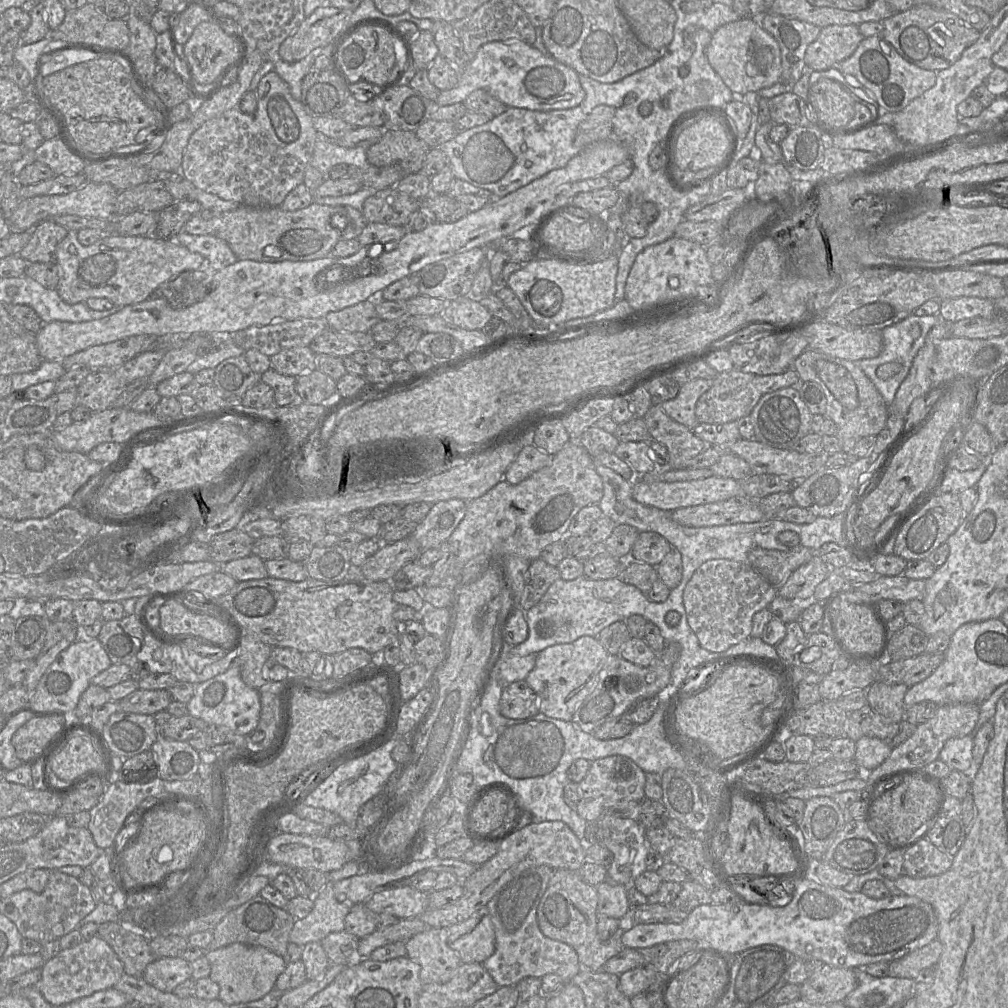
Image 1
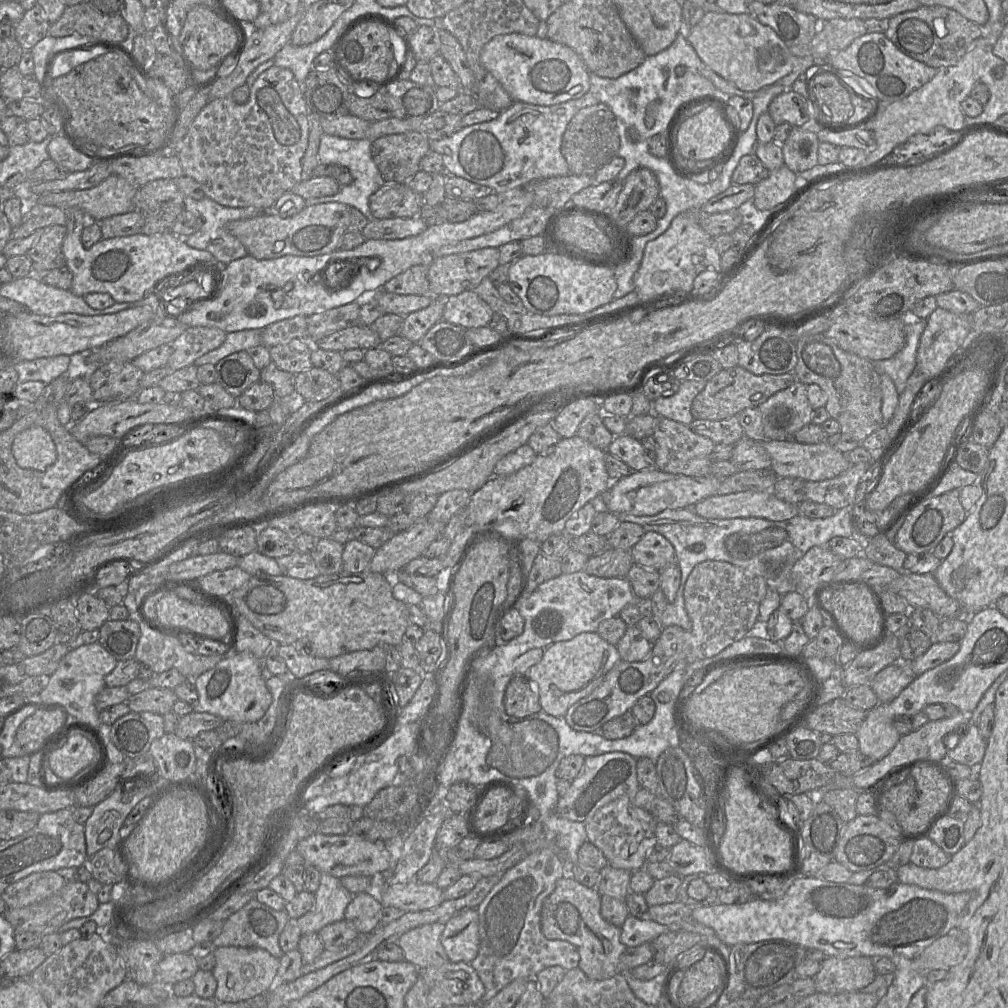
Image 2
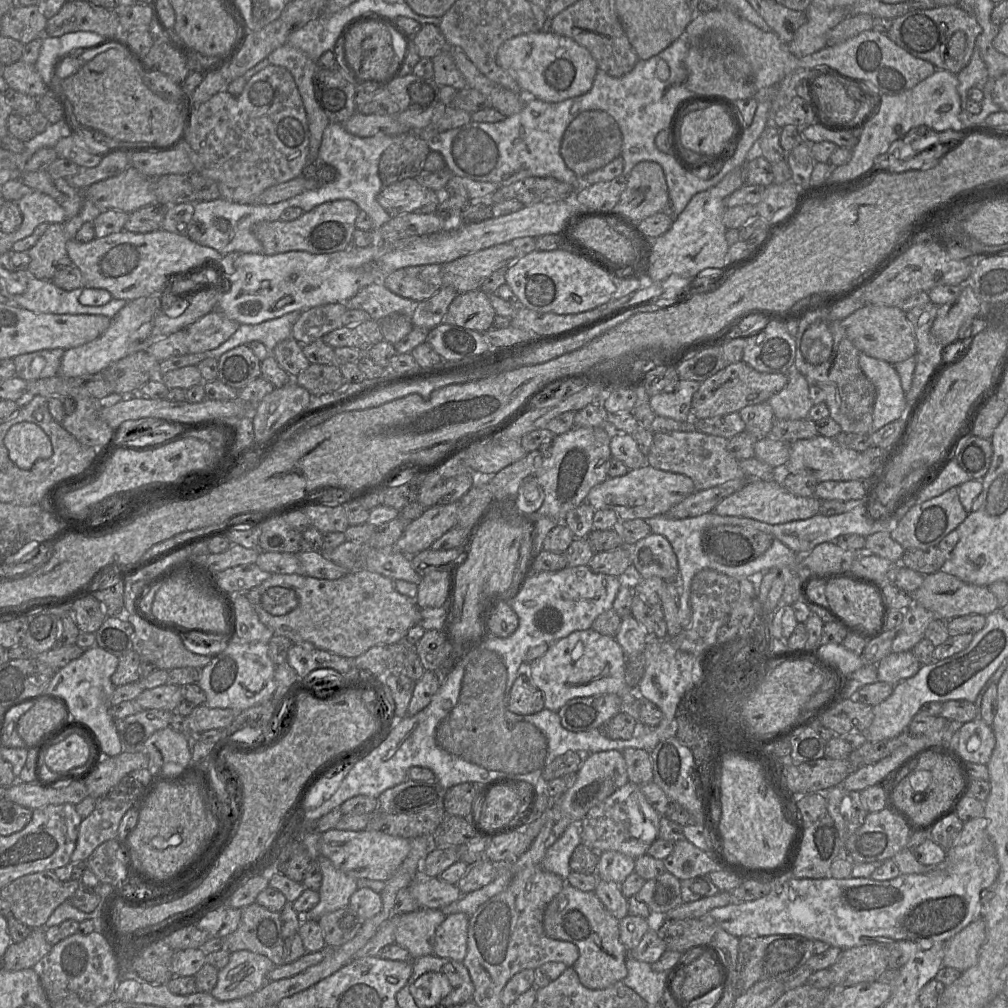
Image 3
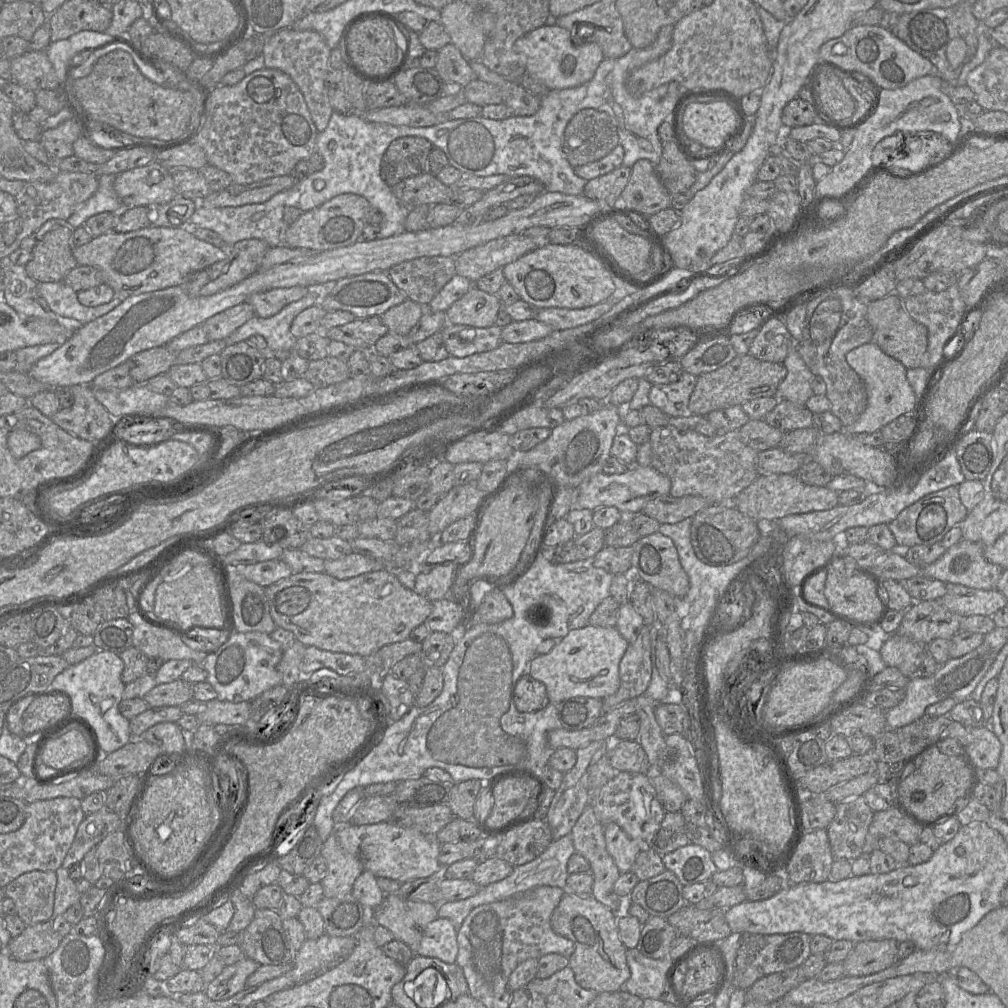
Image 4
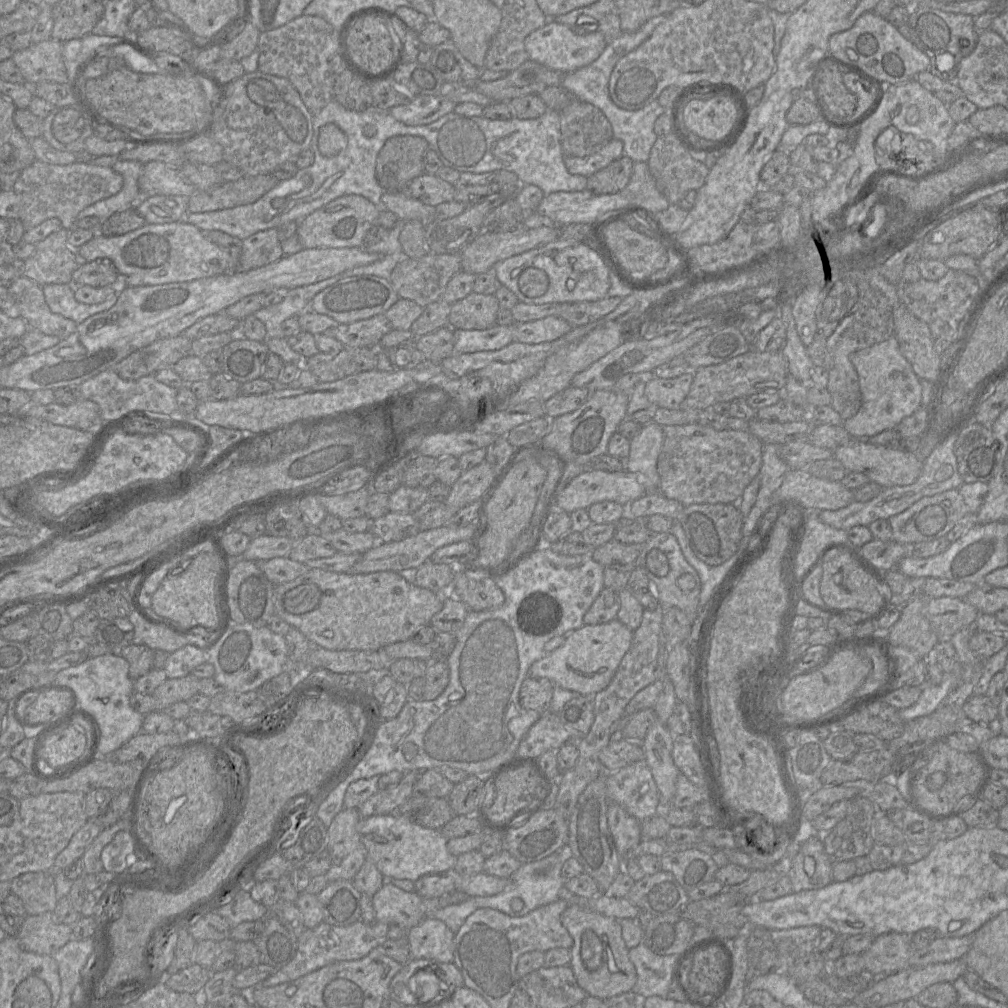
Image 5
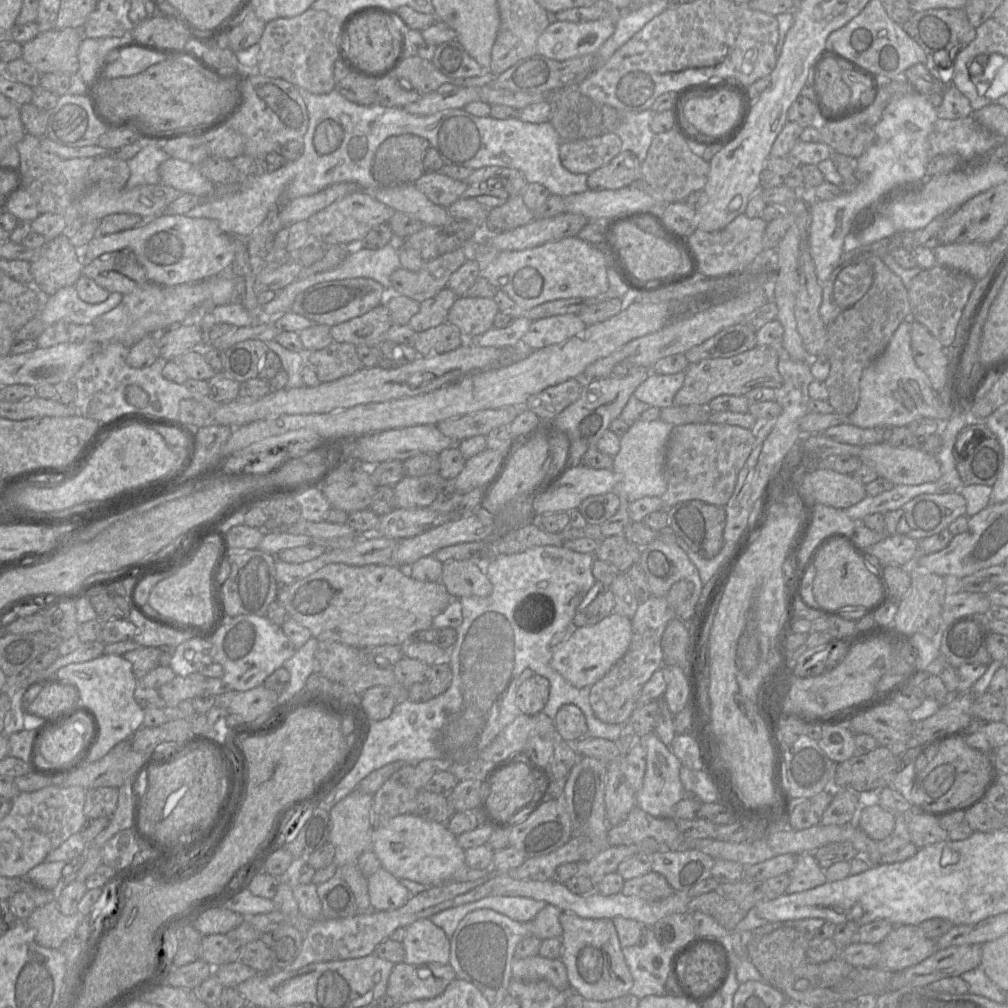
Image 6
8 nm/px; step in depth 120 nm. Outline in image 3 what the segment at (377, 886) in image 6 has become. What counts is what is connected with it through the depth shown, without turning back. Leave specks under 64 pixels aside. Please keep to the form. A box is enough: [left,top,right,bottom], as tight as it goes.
[394,909,445,960]

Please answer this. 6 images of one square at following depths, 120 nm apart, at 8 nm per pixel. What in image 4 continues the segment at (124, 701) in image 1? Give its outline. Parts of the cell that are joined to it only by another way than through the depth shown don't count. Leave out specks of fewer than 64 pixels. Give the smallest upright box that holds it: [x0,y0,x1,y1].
[143,678,193,707]

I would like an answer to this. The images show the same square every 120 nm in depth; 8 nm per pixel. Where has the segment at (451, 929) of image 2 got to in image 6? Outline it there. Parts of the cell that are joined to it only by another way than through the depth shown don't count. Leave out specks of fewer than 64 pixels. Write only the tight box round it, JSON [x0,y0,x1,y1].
[402,918,450,964]

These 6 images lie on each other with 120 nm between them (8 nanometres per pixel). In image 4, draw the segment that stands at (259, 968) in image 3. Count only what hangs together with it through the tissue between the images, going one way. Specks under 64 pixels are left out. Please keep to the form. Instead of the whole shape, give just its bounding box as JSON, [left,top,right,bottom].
[204,957,259,1001]

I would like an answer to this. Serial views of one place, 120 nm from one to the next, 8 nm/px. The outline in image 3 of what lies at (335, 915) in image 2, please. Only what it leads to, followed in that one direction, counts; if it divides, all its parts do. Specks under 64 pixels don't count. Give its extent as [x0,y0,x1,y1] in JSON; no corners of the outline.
[304,855,358,920]

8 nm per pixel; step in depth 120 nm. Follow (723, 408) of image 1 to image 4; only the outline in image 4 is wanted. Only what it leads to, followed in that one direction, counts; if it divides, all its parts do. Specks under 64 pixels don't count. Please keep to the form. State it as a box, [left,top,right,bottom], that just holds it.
[688,354,787,416]

